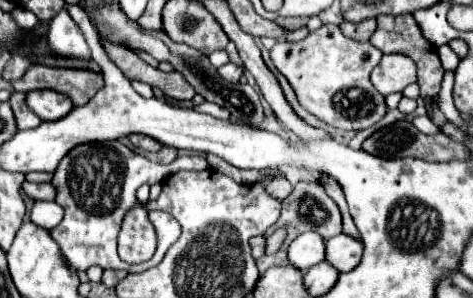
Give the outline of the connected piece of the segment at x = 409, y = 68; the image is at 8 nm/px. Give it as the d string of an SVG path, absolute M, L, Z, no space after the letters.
M383 55L379 65L371 73L371 83L381 95L403 91L417 81L417 67L413 59L405 55Z

